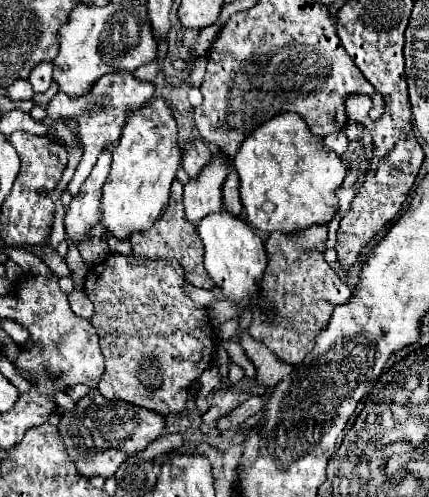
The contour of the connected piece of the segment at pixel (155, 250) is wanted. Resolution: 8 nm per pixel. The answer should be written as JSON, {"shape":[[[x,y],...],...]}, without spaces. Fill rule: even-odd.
{"shape":[[[173,180],[171,184],[171,200],[169,206],[165,210],[165,214],[153,224],[153,228],[149,228],[147,232],[137,232],[131,236],[131,246],[133,246],[133,256],[139,258],[151,258],[151,260],[177,260],[183,264],[185,268],[185,276],[187,280],[197,286],[197,288],[205,288],[205,290],[213,290],[215,284],[213,280],[209,280],[209,274],[203,268],[203,244],[197,232],[189,232],[189,224],[185,224],[185,212],[183,212],[183,184],[179,180]]]}

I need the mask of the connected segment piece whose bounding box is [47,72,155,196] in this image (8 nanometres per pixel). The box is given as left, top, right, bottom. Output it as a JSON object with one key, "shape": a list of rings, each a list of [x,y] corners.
{"shape":[[[115,72],[115,74],[107,74],[103,76],[89,94],[81,96],[81,98],[65,98],[63,94],[55,94],[55,98],[47,104],[47,116],[55,118],[55,120],[65,120],[65,118],[75,118],[79,124],[79,134],[81,134],[81,142],[85,146],[85,154],[75,170],[73,180],[69,182],[67,190],[71,196],[77,196],[81,184],[85,182],[85,178],[89,176],[89,170],[93,168],[93,164],[97,162],[97,156],[101,154],[105,144],[117,142],[121,136],[121,130],[125,126],[125,120],[129,116],[129,112],[141,108],[155,92],[155,86],[149,82],[139,82],[133,78],[131,72]]]}

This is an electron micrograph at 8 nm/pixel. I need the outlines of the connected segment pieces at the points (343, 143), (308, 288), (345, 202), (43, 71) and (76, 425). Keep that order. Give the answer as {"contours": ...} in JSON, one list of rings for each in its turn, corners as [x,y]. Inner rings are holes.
{"contours":[[[[333,132],[323,138],[323,144],[329,150],[333,150],[337,156],[343,156],[347,150],[347,136],[345,136],[345,132]]],[[[311,226],[295,234],[273,232],[265,246],[269,262],[261,280],[263,302],[253,310],[249,334],[291,366],[313,350],[315,336],[327,326],[333,308],[345,304],[351,296],[351,288],[341,282],[339,274],[323,258],[325,240],[327,226]]],[[[355,182],[355,186],[351,186],[351,188],[343,188],[343,186],[341,186],[341,188],[337,190],[339,210],[347,210],[347,208],[349,208],[349,204],[351,204],[351,200],[353,200],[355,192],[357,192],[357,182]]],[[[37,64],[37,68],[33,68],[31,72],[31,86],[33,92],[47,92],[51,86],[51,74],[53,74],[53,64]]],[[[93,388],[89,396],[77,402],[75,410],[61,414],[59,434],[67,446],[69,458],[75,462],[79,472],[87,478],[97,474],[109,478],[125,462],[127,456],[137,454],[143,446],[149,446],[163,434],[165,416],[149,412],[147,408],[137,408],[135,404],[125,404],[123,400],[105,400],[99,390]]]]}

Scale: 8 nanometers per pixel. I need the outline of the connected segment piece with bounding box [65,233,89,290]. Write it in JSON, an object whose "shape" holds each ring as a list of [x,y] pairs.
{"shape":[[[65,233],[65,241],[68,244],[68,253],[65,257],[65,261],[72,272],[72,279],[74,282],[74,289],[82,290],[85,275],[89,272],[89,266],[84,262],[80,255],[80,252],[75,244],[73,244]]]}

